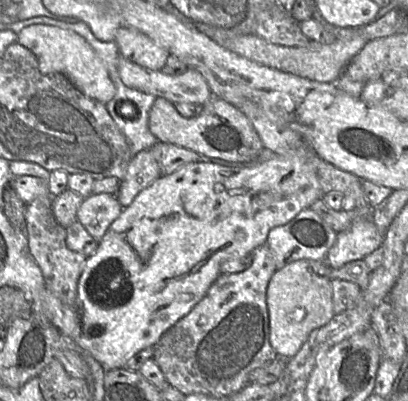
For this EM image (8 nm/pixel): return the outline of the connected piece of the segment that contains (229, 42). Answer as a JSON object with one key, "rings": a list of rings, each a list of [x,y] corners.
{"rings":[[[197,23],[195,25],[201,33],[210,37],[221,47],[263,66],[318,82],[333,82],[340,89],[355,97],[360,97],[363,91],[362,82],[343,76],[347,65],[366,45],[366,39],[359,36],[359,33],[356,31],[357,29],[336,28],[334,29],[336,40],[328,44],[312,44],[310,49],[305,49],[272,44],[255,34],[240,34],[233,30],[204,23]]]}

